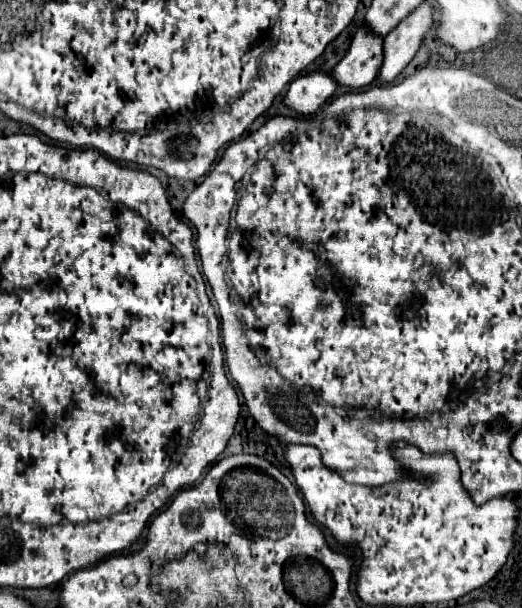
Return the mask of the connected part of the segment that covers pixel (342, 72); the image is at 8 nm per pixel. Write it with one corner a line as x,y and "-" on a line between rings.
360,26
352,38
348,54
334,68
334,78
342,88
368,86
380,72
384,62
384,38
368,26

